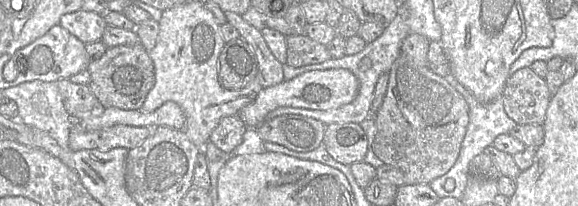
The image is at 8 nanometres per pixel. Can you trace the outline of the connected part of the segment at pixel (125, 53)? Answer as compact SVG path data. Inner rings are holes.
M141 43L107 48L101 58L90 61L88 71L91 76L89 88L104 108L139 110L155 84L154 63Z

